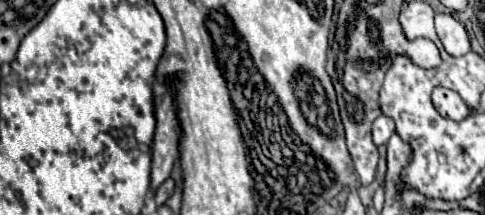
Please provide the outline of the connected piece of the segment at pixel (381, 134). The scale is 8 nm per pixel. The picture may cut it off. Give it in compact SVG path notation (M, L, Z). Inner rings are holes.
M380 116L374 120L372 124L372 136L374 136L374 144L376 146L382 146L390 140L390 136L394 134L396 126L394 126L394 120L390 116Z

